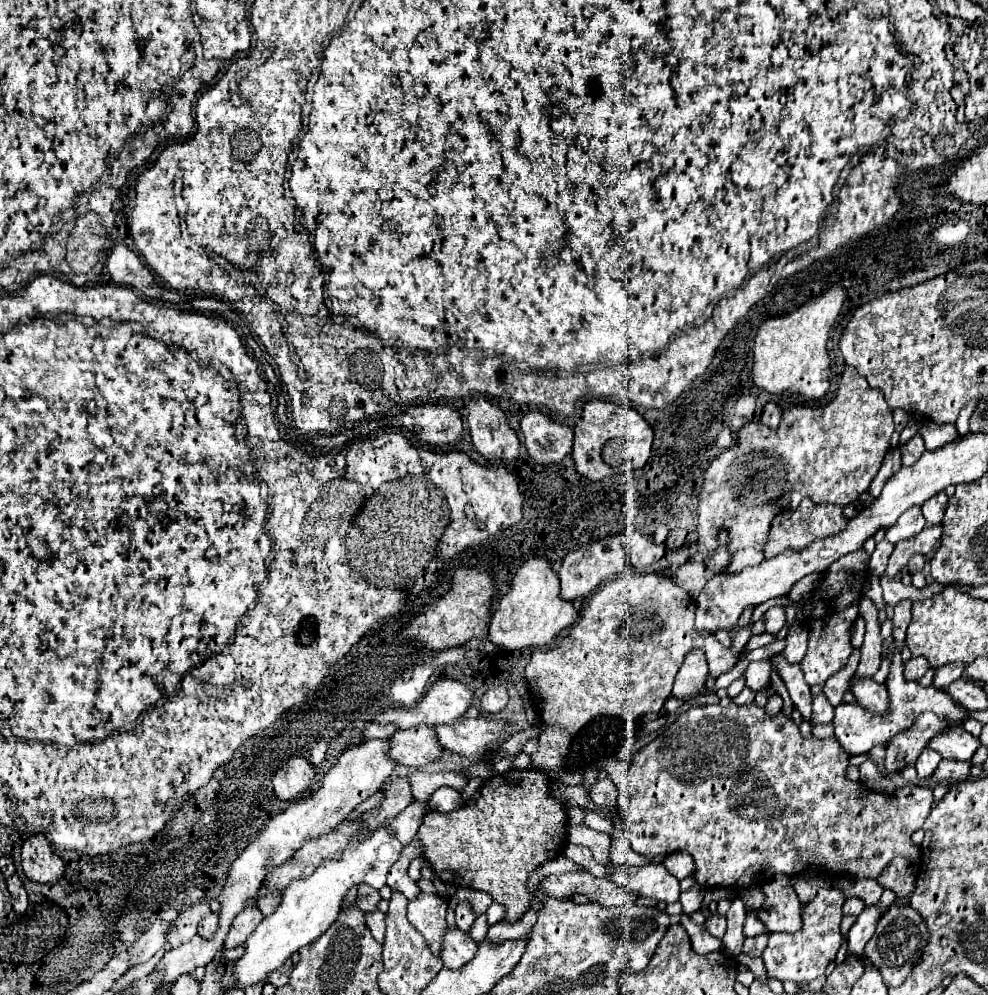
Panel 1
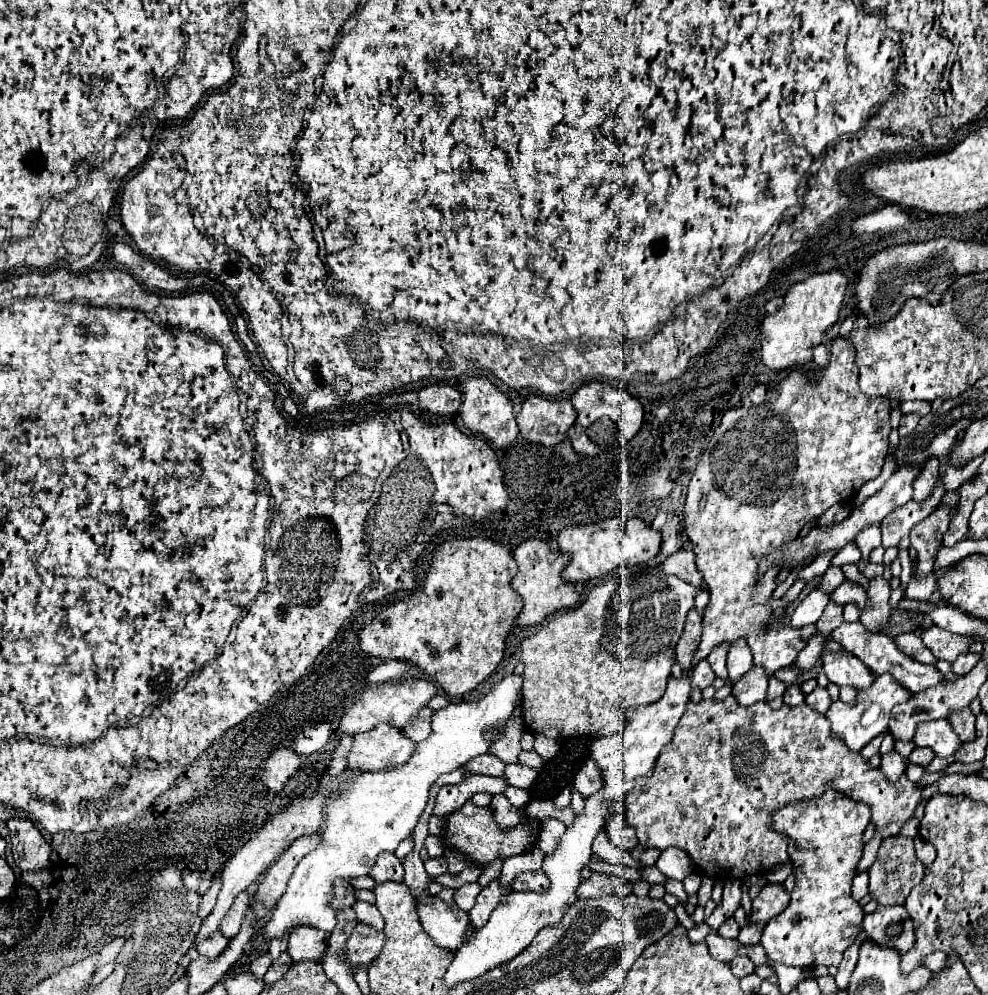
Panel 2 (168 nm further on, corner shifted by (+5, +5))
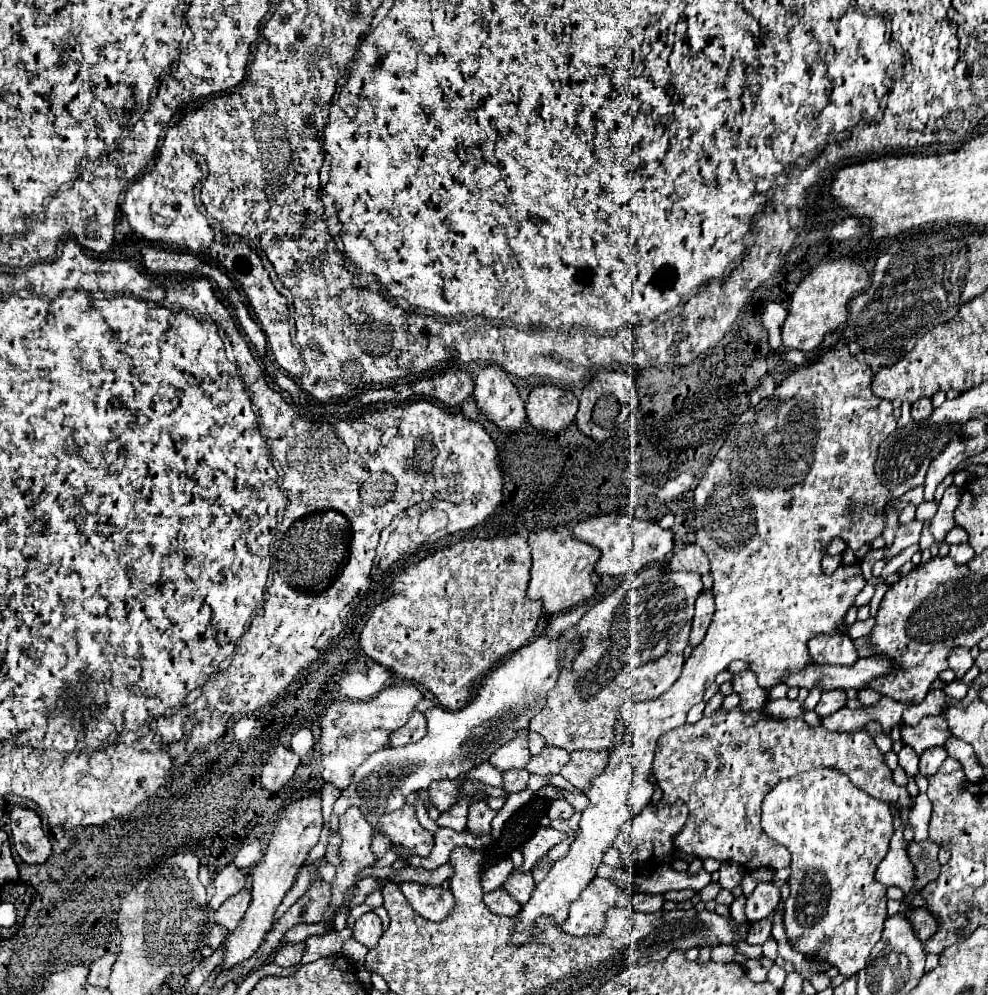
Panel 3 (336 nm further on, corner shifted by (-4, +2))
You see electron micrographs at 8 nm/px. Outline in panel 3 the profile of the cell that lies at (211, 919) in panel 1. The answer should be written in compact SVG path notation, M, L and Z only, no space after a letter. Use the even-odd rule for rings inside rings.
M228 863L214 877L214 893L212 893L212 899L210 899L210 907L218 909L228 897L242 891L244 885L246 885L246 877L242 875L242 871L234 863Z

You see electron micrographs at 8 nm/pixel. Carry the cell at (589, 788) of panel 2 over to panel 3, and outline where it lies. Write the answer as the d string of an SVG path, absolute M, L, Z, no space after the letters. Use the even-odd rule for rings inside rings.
M574 751L570 753L570 759L562 767L560 775L568 779L578 791L586 791L592 781L592 775L596 775L604 767L606 759L606 751Z

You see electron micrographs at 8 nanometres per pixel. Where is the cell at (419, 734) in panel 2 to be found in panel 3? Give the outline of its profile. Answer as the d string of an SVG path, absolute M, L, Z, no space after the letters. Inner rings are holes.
M414 711L414 715L408 717L408 723L404 727L390 733L388 747L402 747L402 745L416 743L424 737L424 733L426 733L426 719L422 713Z

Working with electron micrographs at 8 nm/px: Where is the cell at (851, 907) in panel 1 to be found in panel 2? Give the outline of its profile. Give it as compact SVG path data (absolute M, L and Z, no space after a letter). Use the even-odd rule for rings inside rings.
M863 872L863 874L859 874L859 876L855 876L853 878L853 888L851 888L851 896L853 896L853 900L861 900L863 896L867 896L869 894L869 884L867 884L867 872Z

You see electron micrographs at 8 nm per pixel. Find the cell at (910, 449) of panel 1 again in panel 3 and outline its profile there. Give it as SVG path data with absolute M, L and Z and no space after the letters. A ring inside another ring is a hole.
M916 399L916 403L912 403L912 419L914 421L924 421L930 417L930 413L934 411L932 407L932 399Z

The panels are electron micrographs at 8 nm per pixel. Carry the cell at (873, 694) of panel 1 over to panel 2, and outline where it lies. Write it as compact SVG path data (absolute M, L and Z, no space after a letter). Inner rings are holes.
M825 652L821 656L823 662L823 670L829 678L829 682L837 684L839 688L845 686L853 686L857 692L863 692L867 688L871 688L875 674L855 656L849 656L849 652Z

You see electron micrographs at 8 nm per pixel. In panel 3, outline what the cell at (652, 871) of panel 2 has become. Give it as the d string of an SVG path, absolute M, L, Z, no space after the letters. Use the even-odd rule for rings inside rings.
M708 883L702 891L698 891L698 895L702 897L702 901L704 901L704 903L708 903L708 901L716 899L720 891L722 891L722 885L720 885L720 883Z

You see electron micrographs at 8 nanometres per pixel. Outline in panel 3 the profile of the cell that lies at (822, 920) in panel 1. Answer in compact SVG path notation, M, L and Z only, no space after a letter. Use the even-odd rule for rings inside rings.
M818 767L818 769L812 769L812 771L804 771L788 781L782 781L778 783L762 801L762 829L772 837L776 839L778 843L782 843L790 855L792 855L792 875L788 879L788 885L790 885L790 897L784 901L784 929L786 929L786 937L788 941L794 945L796 951L804 953L806 957L810 959L816 959L820 955L820 959L826 959L828 963L834 963L840 973L844 977L852 977L856 975L864 965L866 965L866 959L872 951L872 947L880 941L880 935L882 935L882 925L884 925L884 919L888 917L886 915L886 885L882 883L876 883L874 879L874 873L876 873L876 867L878 863L884 859L884 855L888 853L888 845L890 845L890 837L894 833L894 827L892 827L892 809L888 803L884 803L882 799L874 799L872 795L860 791L850 779L848 775L844 775L840 769L834 769L834 767Z

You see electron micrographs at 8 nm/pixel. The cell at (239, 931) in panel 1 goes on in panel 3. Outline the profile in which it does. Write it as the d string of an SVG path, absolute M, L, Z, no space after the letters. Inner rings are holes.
M244 889L236 895L232 895L232 899L226 899L220 909L216 911L216 923L218 925L224 925L226 929L234 929L238 925L238 921L242 919L242 915L246 913L248 905L250 905L250 891Z

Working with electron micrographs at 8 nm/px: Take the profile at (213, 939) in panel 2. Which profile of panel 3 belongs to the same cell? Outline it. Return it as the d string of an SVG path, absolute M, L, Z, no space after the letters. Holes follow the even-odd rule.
M214 925L212 931L210 931L210 937L208 937L208 945L210 945L212 949L218 949L218 947L224 943L226 935L228 935L228 929L226 929L226 927Z

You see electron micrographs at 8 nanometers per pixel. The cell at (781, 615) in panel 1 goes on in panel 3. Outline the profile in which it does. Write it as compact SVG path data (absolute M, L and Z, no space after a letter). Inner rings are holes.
M834 555L834 557L824 557L822 559L822 571L826 575L832 575L840 565L842 565L842 555Z

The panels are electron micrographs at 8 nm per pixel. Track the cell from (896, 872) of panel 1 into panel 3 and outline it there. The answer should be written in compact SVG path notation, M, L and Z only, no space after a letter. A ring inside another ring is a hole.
M924 841L924 843L912 843L908 847L908 855L916 867L916 887L922 889L926 883L934 881L940 873L938 863L938 843Z

